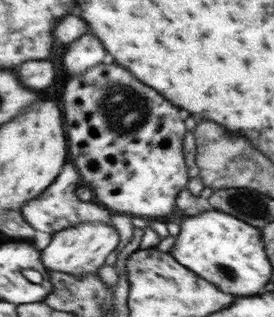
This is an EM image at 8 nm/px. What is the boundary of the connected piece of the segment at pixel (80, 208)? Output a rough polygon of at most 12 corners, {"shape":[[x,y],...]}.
{"shape":[[63,167],[44,195],[24,207],[46,233],[80,223],[112,225],[112,210],[80,199],[83,175]]}

